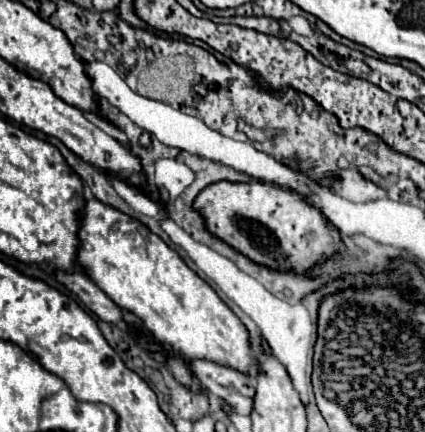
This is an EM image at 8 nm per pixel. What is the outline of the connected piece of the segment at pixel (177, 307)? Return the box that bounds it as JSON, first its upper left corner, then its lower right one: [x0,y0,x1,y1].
[76,199,252,373]

